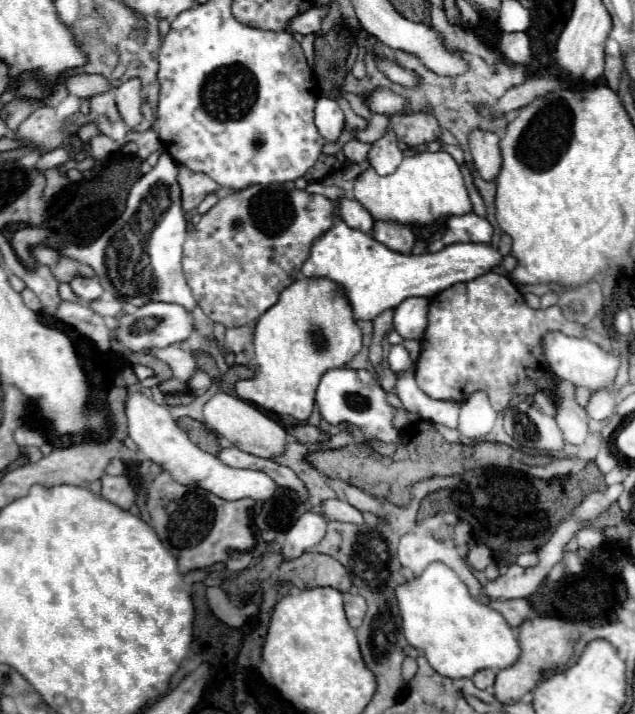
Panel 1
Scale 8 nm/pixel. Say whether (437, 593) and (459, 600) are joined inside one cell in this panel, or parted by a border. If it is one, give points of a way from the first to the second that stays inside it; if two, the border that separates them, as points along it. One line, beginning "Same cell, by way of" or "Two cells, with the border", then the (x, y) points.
Same cell, by way of (449, 606)

